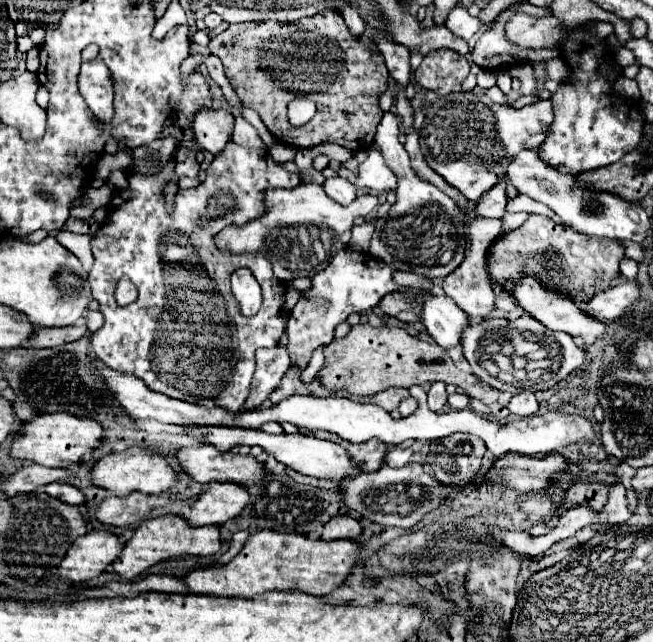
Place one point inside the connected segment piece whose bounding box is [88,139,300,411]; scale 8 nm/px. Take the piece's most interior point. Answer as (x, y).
(184, 335)

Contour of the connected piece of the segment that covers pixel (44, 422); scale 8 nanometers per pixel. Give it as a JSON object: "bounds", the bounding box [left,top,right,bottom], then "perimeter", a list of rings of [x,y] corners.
{"bounds":[10,413,104,467],"perimeter":[[[44,413],[16,433],[10,455],[14,459],[32,461],[46,467],[72,467],[80,459],[92,455],[92,451],[102,443],[102,433],[104,427],[94,419],[74,417],[72,413]]]}

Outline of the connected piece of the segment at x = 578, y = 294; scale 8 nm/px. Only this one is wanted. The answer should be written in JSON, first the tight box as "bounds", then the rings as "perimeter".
{"bounds":[486,215,622,305],"perimeter":[[[530,215],[522,227],[496,237],[486,253],[488,277],[494,287],[498,281],[510,281],[510,277],[526,277],[526,273],[530,273],[530,277],[538,277],[542,285],[548,283],[550,289],[570,297],[576,305],[584,305],[596,291],[612,287],[610,281],[620,277],[618,265],[622,259],[622,243],[584,237],[544,215]]]}

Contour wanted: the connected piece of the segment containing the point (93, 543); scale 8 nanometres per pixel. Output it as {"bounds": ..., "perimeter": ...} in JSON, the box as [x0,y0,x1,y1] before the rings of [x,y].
{"bounds":[58,529,124,583],"perimeter":[[[94,529],[74,541],[64,561],[60,563],[58,575],[74,583],[96,579],[100,571],[104,571],[118,559],[118,553],[122,553],[122,545],[124,539],[120,539],[118,535],[104,529]]]}

